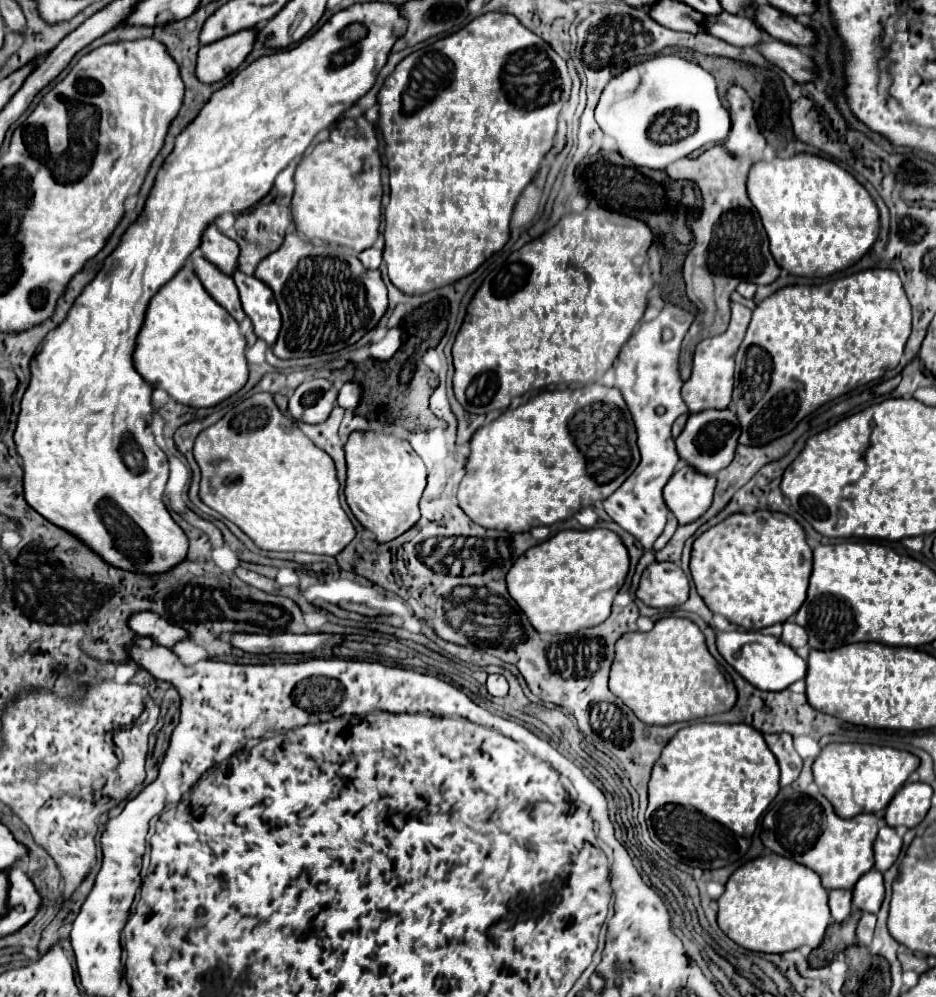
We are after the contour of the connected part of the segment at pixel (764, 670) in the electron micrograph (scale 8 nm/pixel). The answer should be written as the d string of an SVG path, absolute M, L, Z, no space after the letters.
M717 632L719 654L753 686L761 690L785 690L793 682L807 676L807 662L795 654L793 648L783 644L775 636L763 636L761 632Z

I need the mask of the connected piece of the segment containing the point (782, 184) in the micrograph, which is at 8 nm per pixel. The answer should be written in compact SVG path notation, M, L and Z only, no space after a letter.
M813 154L753 164L747 192L767 232L779 268L795 276L831 276L863 258L879 234L879 210L869 192L843 168Z

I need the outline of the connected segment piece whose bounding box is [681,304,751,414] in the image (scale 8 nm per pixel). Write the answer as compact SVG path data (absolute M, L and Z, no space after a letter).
M730 304L731 317L727 331L721 336L707 338L697 344L695 350L695 360L693 360L693 374L691 378L683 384L681 396L683 402L687 404L689 412L703 412L703 410L725 410L731 404L731 392L733 392L733 356L745 336L745 328L749 326L751 320L751 310L741 306L741 304Z

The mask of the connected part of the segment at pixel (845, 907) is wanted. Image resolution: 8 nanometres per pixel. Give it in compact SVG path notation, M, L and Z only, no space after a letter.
M833 890L829 892L829 908L835 922L843 922L851 912L851 892Z

